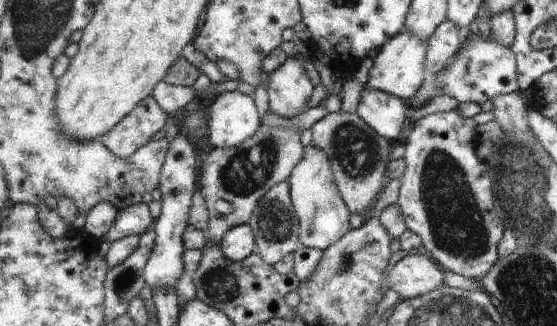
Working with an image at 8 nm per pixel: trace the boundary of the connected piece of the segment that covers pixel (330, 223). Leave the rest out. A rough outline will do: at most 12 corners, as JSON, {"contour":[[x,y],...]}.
{"contour":[[311,143],[288,182],[301,245],[324,252],[350,216],[325,150]]}

